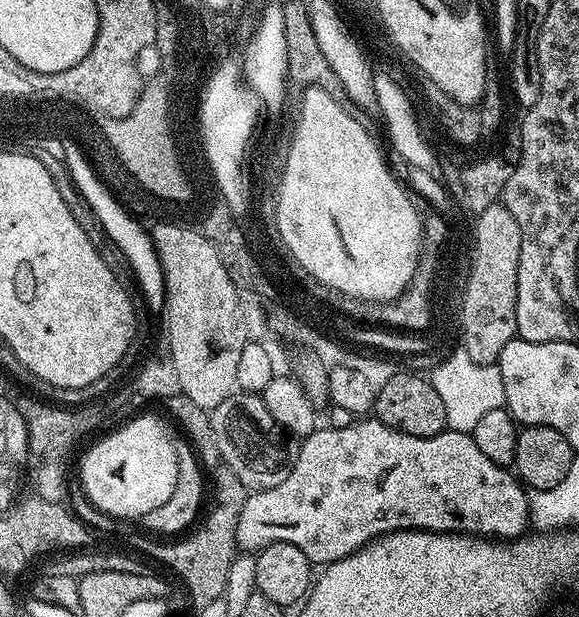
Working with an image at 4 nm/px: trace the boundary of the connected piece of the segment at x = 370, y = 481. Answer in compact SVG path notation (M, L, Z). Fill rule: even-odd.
M374 416L360 417L349 428L316 428L315 431L307 438L302 439L299 455L294 455L290 463L285 480L277 484L277 488L269 488L252 493L248 497L245 508L241 510L241 520L237 520L237 536L235 545L240 551L251 550L258 552L263 547L273 544L274 542L284 542L293 544L305 552L305 556L312 564L330 564L341 560L345 556L354 554L362 546L369 545L370 542L377 538L383 537L384 534L394 534L397 530L429 530L432 534L470 534L472 536L482 536L488 540L514 540L522 538L529 530L529 511L527 508L528 491L522 482L508 467L498 466L477 448L477 444L471 438L470 434L462 434L456 430L445 429L437 436L422 438L421 436L409 436L405 432L397 432Z

